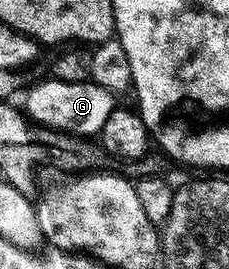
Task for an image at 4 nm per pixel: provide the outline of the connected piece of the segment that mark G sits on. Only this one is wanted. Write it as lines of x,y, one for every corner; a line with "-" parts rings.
49,77
47,81
29,85
23,95
23,97
25,96
24,106
22,105
23,113
33,123
53,128
57,132
69,132
68,130
70,130
74,134
96,136
99,135
102,124
106,124
110,112
114,112
118,108
117,95
91,80
60,82
54,77

